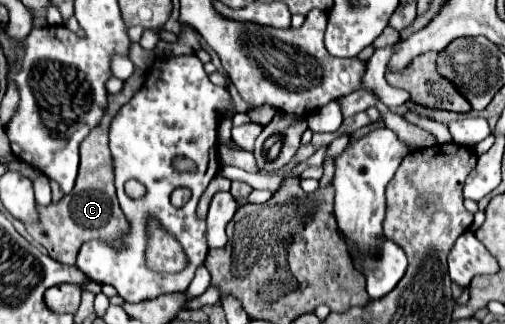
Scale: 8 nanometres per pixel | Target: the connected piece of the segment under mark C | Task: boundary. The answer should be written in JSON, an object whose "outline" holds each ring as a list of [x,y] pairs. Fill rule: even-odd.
{"outline":[[[135,67],[133,75],[125,81],[123,91],[107,97],[109,105],[105,109],[105,115],[101,117],[99,125],[93,127],[91,133],[87,135],[87,139],[81,143],[81,165],[79,165],[79,175],[77,175],[73,191],[69,195],[65,195],[61,201],[51,203],[47,207],[37,205],[37,211],[39,211],[37,223],[25,225],[27,233],[49,251],[49,257],[53,257],[59,263],[75,265],[75,257],[79,253],[79,247],[87,241],[101,239],[101,241],[117,247],[121,237],[125,233],[129,233],[129,221],[123,215],[123,211],[119,209],[119,203],[115,197],[113,159],[111,159],[109,145],[107,145],[109,143],[107,129],[109,129],[113,115],[133,97],[135,89],[141,87],[141,83],[143,83],[143,71],[139,67]]]}

